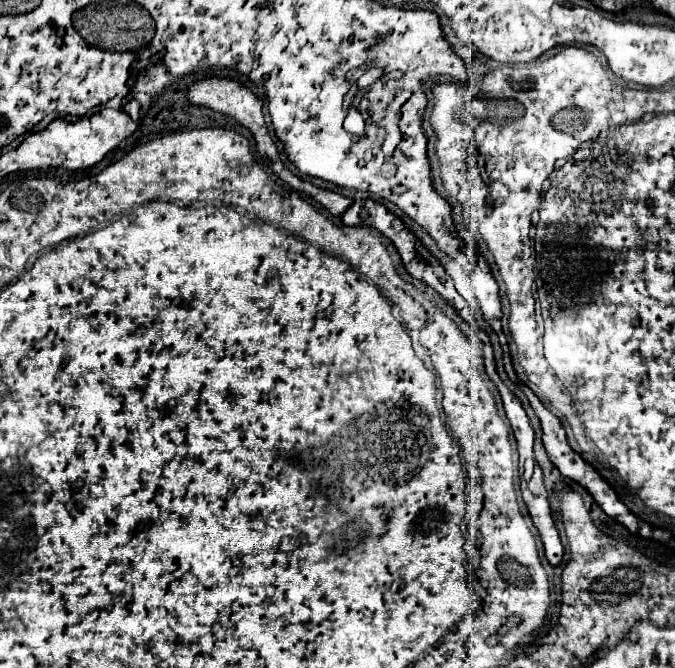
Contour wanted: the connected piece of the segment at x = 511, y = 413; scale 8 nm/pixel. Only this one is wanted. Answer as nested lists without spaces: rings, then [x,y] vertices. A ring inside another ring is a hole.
[[[503,382],[497,384],[499,388],[499,394],[501,394],[501,400],[503,400],[503,406],[505,406],[505,412],[507,412],[507,418],[511,422],[511,428],[513,428],[513,434],[517,438],[517,444],[519,444],[519,454],[523,456],[521,460],[521,466],[525,462],[527,456],[531,456],[533,452],[533,428],[531,428],[531,422],[521,406],[521,402],[503,386]]]

